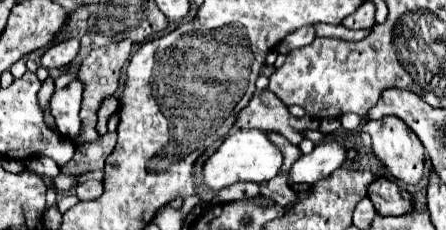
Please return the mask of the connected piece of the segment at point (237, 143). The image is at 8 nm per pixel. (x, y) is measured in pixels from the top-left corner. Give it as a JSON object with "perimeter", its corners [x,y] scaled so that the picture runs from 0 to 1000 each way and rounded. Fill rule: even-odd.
{"perimeter":[[[547,561],[511,587],[502,622],[480,657],[480,674],[462,691],[453,726],[453,761],[457,761],[453,796],[475,839],[538,787],[587,796],[619,770],[628,752],[628,717],[632,717],[632,665],[596,604],[596,587],[574,561]]]}

